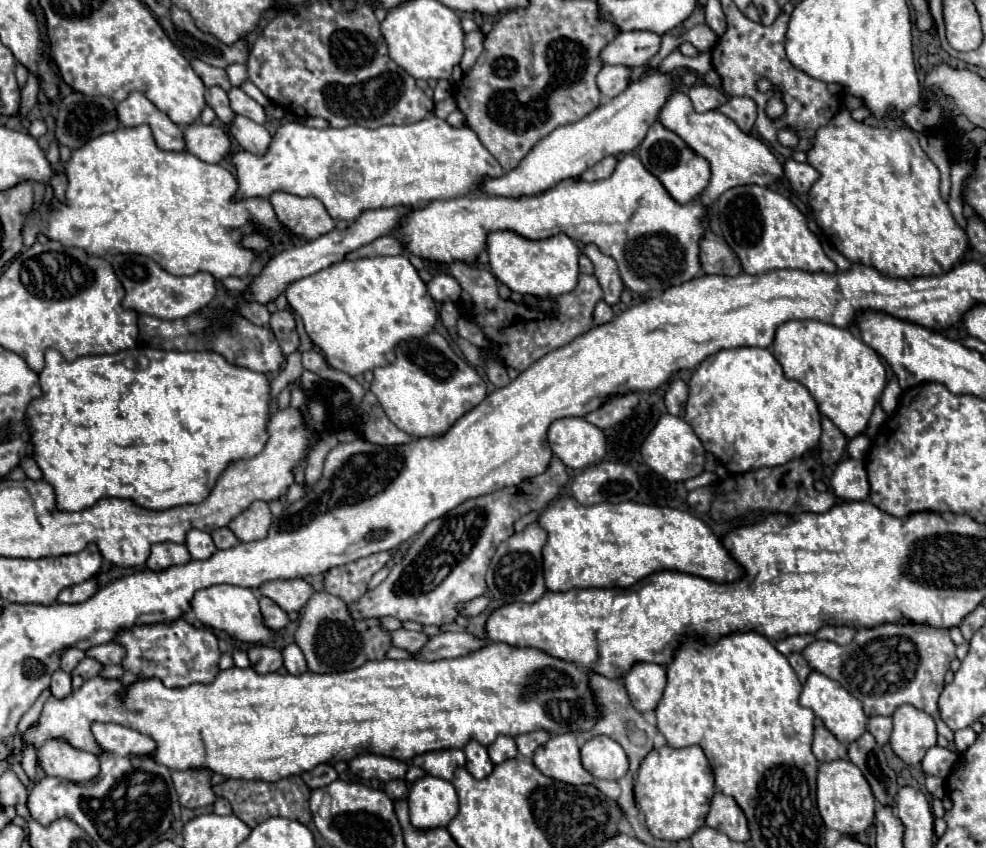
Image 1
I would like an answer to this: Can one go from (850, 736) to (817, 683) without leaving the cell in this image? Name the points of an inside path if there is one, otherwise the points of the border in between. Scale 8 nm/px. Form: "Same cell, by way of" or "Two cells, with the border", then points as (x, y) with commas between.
Same cell, by way of (846, 703), (828, 687)

